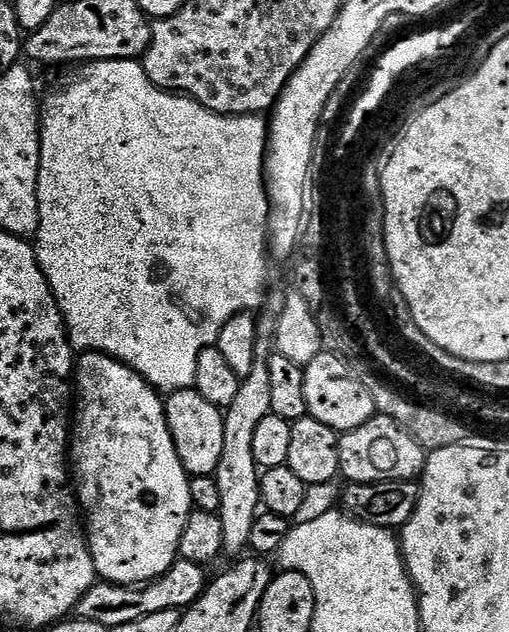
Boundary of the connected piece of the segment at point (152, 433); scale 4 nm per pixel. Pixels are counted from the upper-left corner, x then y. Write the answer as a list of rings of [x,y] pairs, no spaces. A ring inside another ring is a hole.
[[[83,352],[78,355],[73,366],[73,398],[73,429],[69,435],[69,458],[73,463],[73,482],[77,487],[77,501],[81,507],[82,517],[85,519],[87,547],[91,549],[95,573],[102,581],[115,582],[119,586],[138,586],[149,583],[165,572],[169,572],[171,565],[179,558],[181,532],[185,532],[185,524],[193,509],[189,496],[191,478],[181,464],[181,456],[177,456],[177,448],[169,432],[164,399],[160,391],[148,384],[134,368],[98,352]]]

